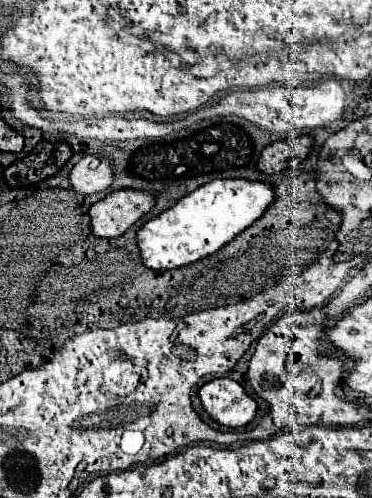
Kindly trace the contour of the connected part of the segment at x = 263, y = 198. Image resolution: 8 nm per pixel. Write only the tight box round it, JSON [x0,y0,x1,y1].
[137,177,275,271]

